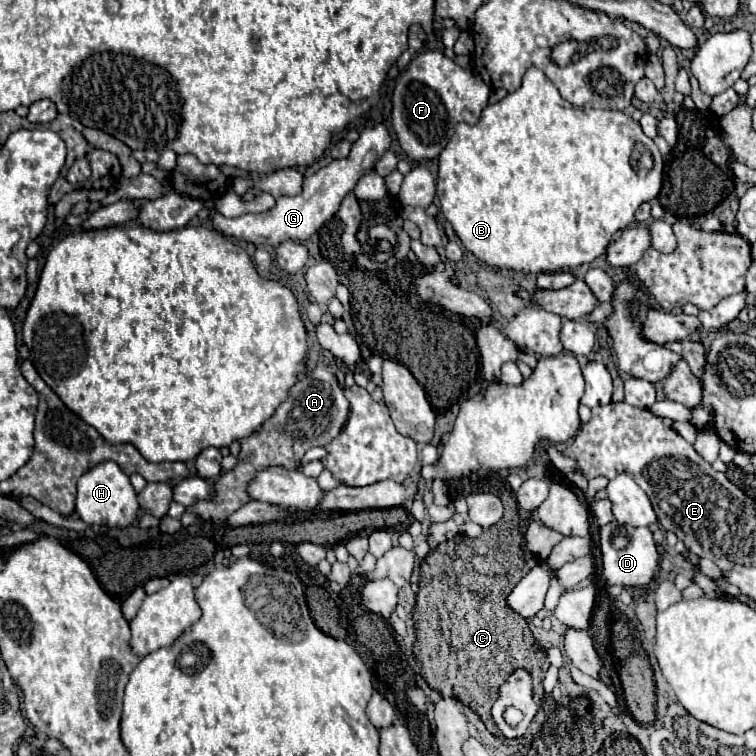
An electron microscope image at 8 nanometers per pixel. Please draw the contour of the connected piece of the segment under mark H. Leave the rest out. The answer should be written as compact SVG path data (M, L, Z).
M103 461L93 465L83 473L77 481L77 497L75 511L89 525L111 525L111 527L127 527L137 519L139 503L137 493L129 481L129 477L115 465L113 461Z

